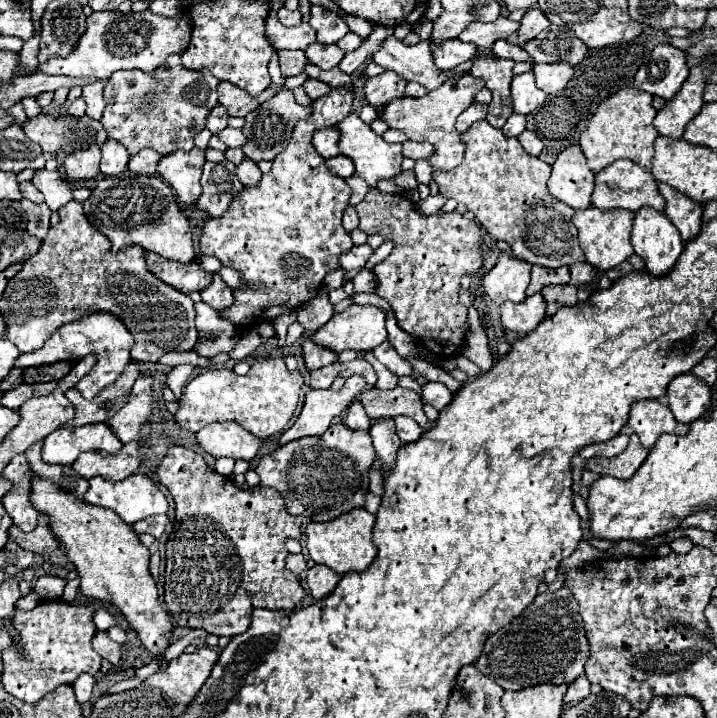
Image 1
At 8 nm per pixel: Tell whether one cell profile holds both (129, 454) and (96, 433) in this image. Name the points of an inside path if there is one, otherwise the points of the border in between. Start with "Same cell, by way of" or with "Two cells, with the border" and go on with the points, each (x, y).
Two cells, with the border (72, 466), (72, 463), (86, 451), (100, 450), (115, 455), (117, 452), (120, 452), (123, 444)

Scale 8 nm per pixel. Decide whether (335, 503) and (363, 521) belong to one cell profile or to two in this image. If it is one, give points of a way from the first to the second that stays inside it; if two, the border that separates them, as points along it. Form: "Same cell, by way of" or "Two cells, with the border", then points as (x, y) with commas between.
Two cells, with the border (312, 521), (326, 522), (330, 519), (335, 519), (336, 517), (342, 515), (342, 513), (347, 513), (352, 509), (364, 508)

